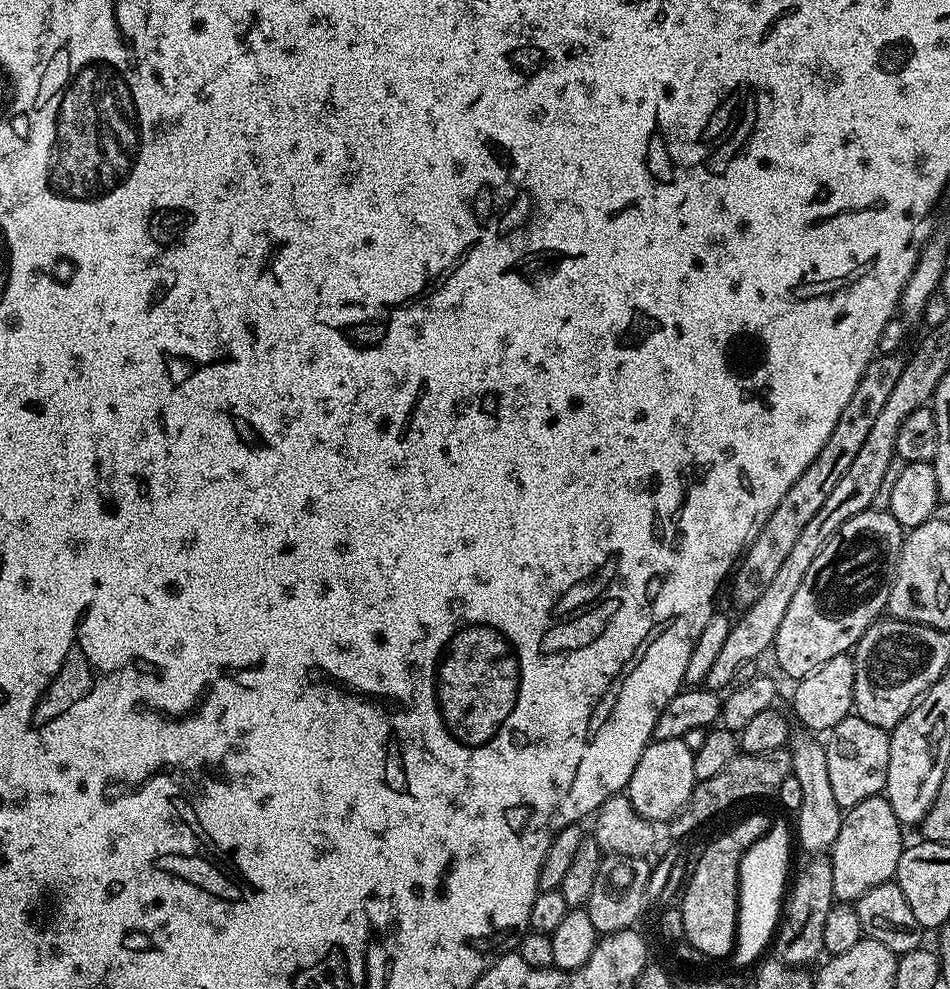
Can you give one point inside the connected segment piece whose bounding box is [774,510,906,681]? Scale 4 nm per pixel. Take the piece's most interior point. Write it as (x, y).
(847, 588)

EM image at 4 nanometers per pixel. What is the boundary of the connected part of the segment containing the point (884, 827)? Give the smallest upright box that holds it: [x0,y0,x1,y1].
[830,794,906,902]

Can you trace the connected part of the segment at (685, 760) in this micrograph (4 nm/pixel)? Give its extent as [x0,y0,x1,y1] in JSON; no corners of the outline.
[626,740,698,822]

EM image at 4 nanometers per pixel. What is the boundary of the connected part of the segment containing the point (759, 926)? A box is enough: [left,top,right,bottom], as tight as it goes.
[730,821,792,966]

